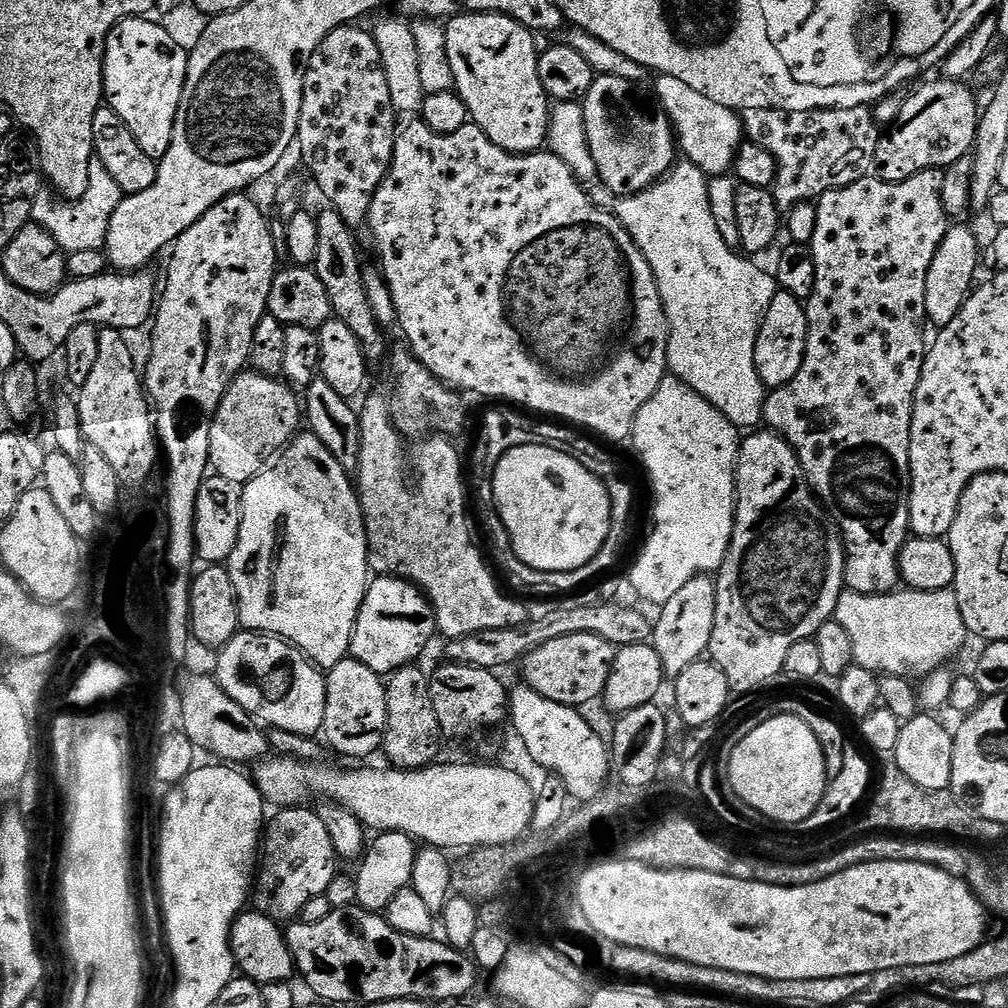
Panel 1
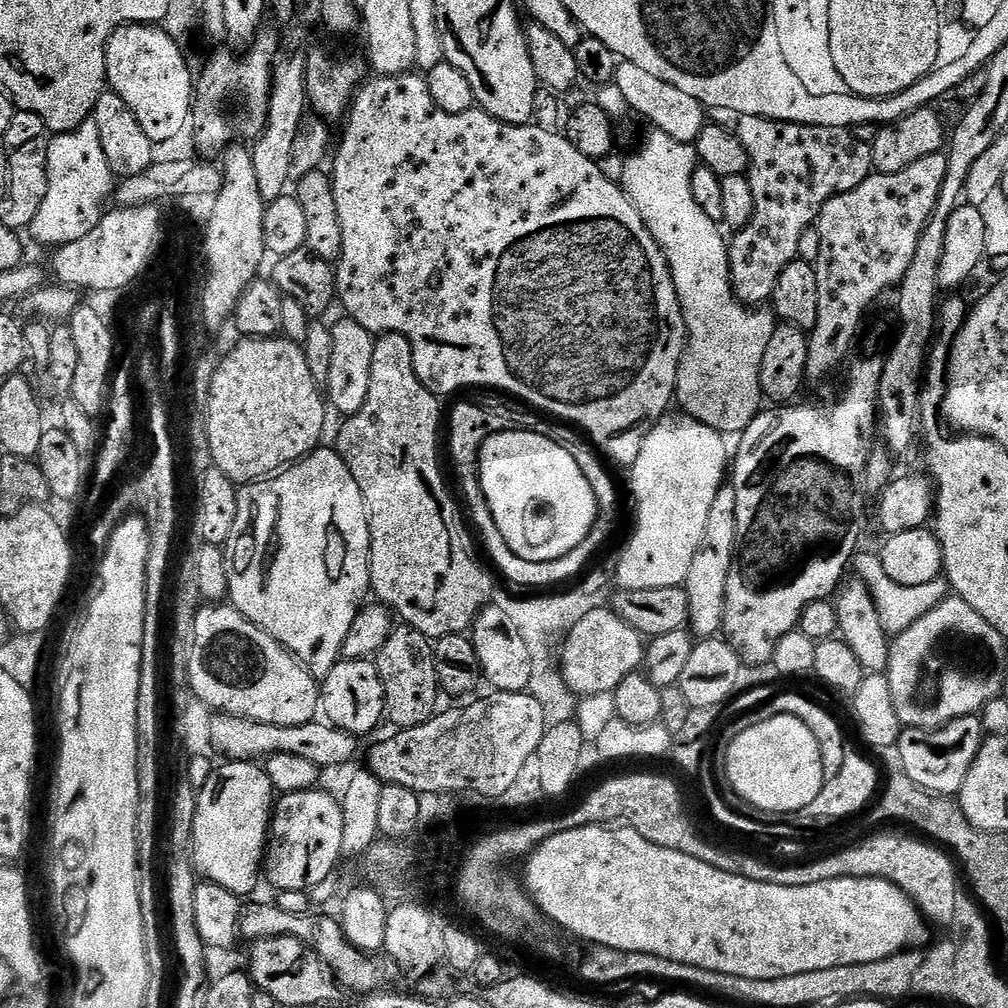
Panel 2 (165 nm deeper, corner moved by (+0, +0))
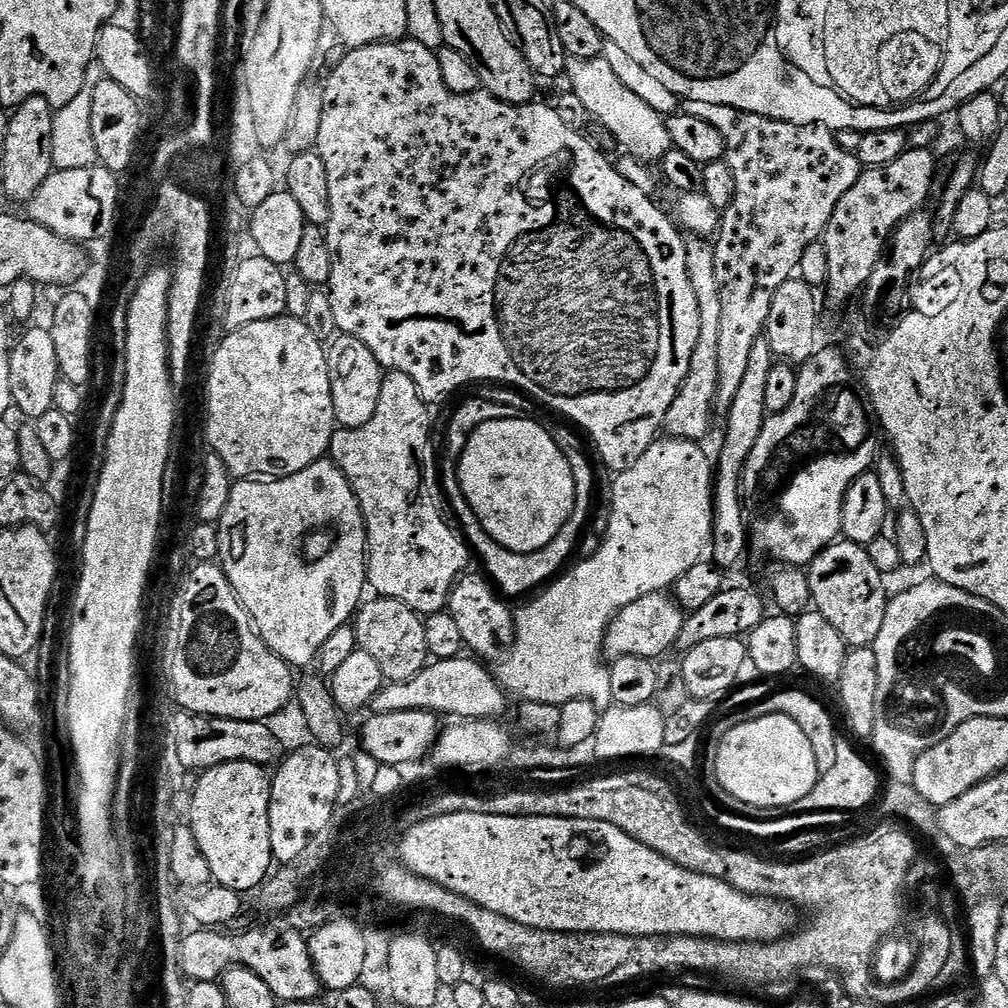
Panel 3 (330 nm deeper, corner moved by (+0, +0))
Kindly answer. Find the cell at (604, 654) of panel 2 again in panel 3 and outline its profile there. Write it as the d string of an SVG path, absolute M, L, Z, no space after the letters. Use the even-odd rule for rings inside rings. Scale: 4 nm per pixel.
M665 593L644 595L620 609L615 618L608 623L604 635L604 656L609 661L623 656L646 657L650 661L661 659L675 647L678 634L684 625L684 618L683 609L669 595Z

